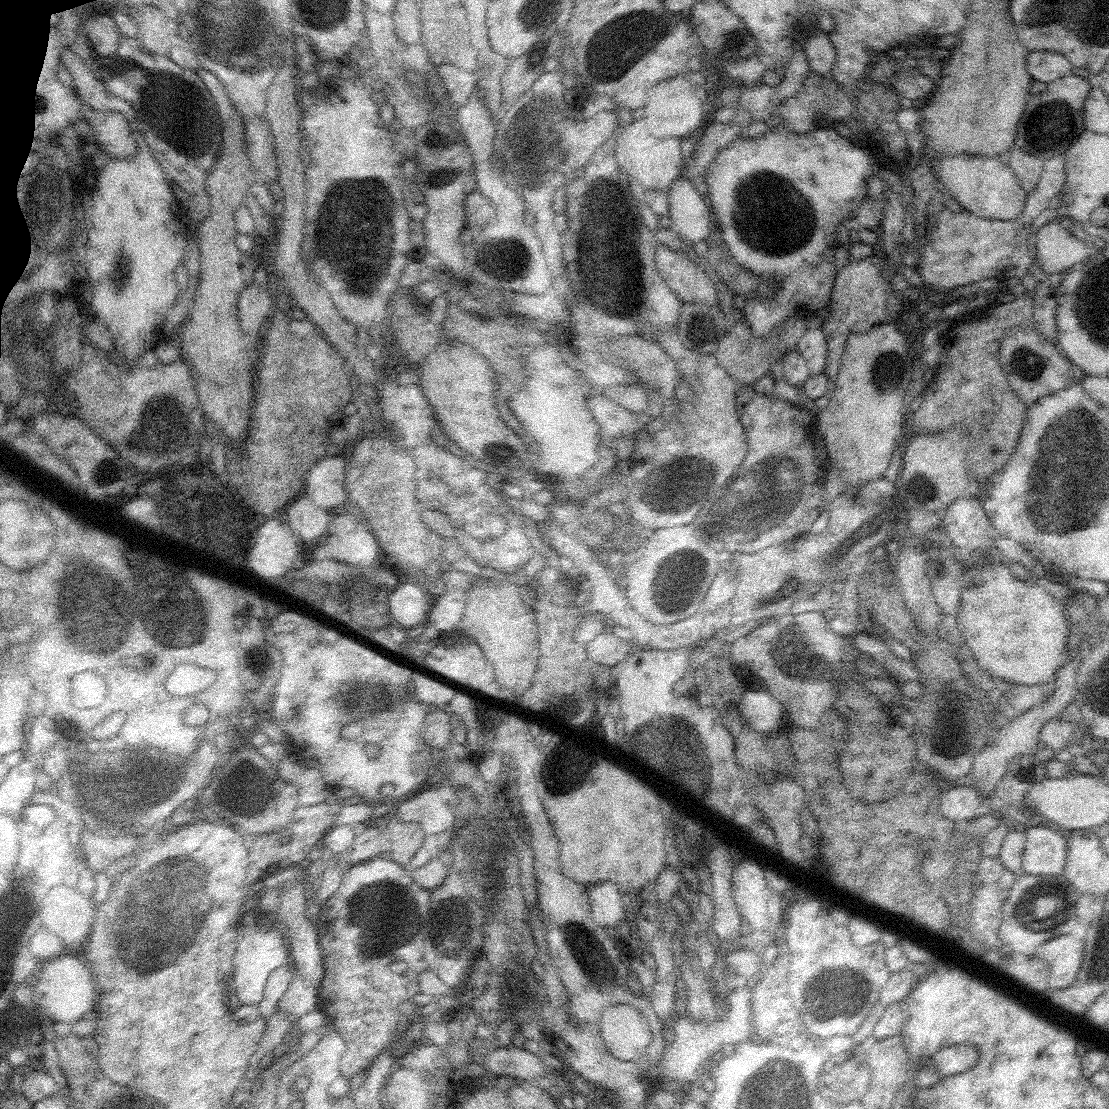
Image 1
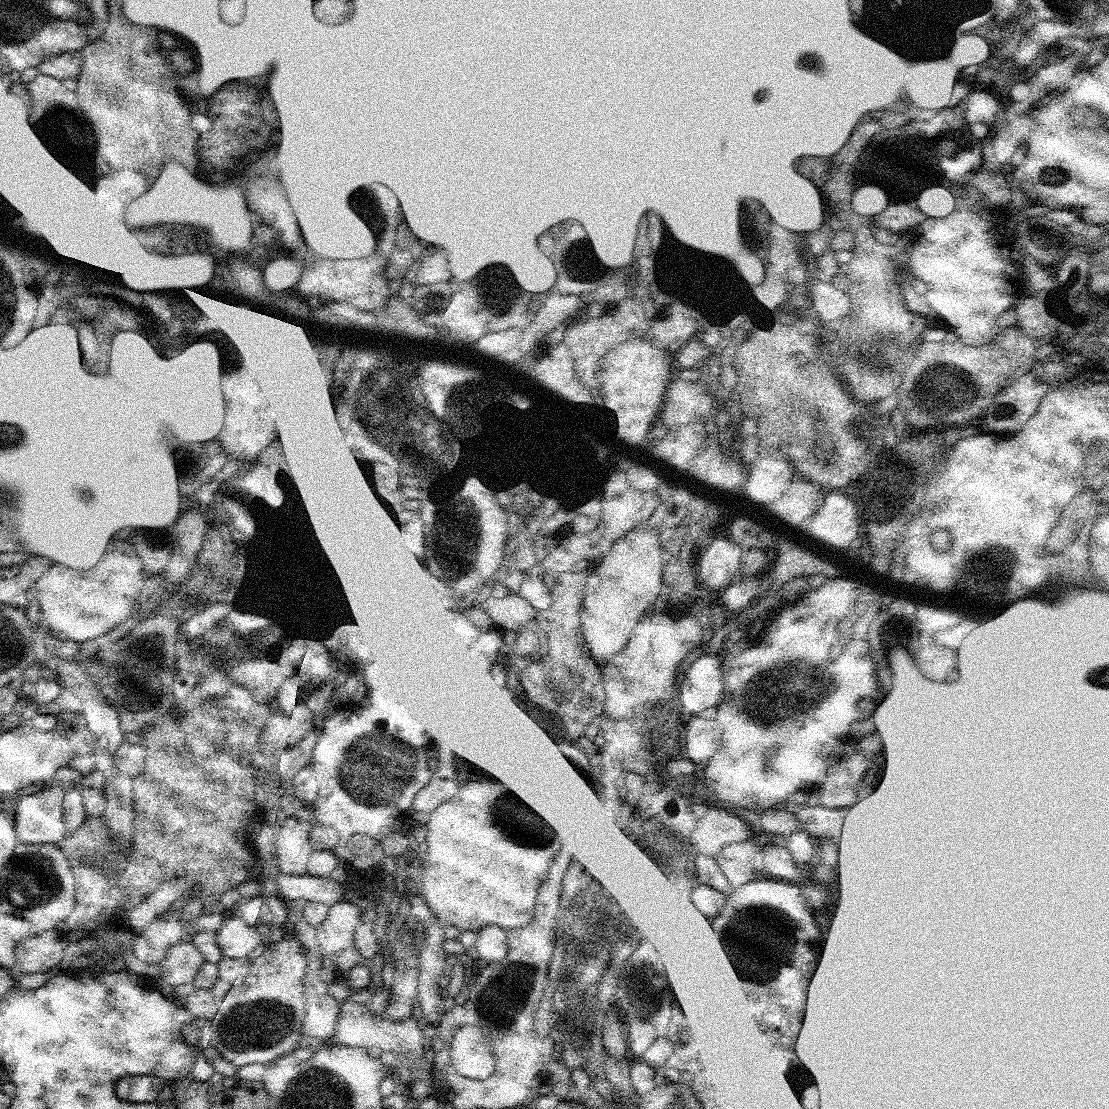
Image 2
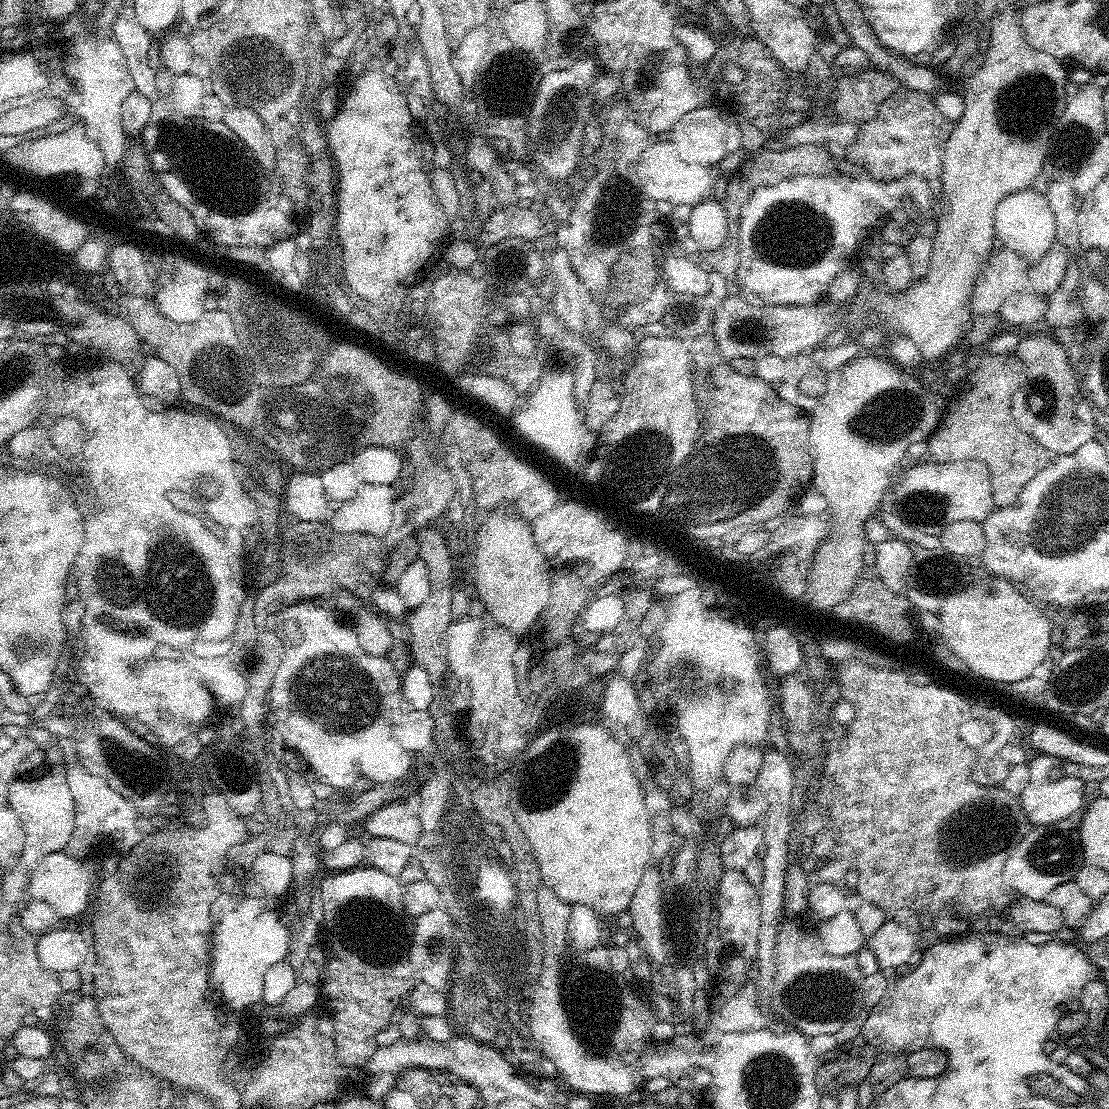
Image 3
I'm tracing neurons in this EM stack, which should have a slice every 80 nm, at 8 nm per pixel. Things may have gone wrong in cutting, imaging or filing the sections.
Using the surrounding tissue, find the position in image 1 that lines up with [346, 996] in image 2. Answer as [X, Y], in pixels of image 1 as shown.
[751, 982]

